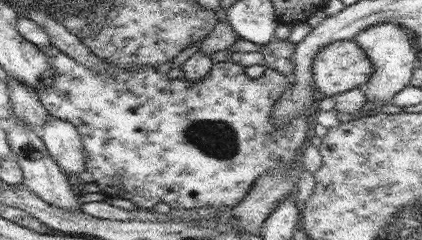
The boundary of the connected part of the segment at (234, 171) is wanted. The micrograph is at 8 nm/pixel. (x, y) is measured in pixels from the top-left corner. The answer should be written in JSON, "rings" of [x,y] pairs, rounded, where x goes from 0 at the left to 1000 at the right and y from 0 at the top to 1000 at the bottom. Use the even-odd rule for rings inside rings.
{"rings":[[[118,183],[111,200],[100,204],[107,225],[121,246],[126,279],[126,333],[116,358],[95,367],[88,379],[100,438],[111,454],[118,483],[152,496],[180,529],[190,583],[204,629],[204,717],[218,725],[223,763],[237,783],[237,808],[246,808],[261,825],[287,825],[308,833],[322,867],[336,875],[358,875],[379,842],[398,850],[405,871],[479,871],[502,867],[526,879],[521,892],[538,892],[545,871],[555,871],[566,854],[583,808],[592,800],[592,783],[607,767],[607,746],[621,738],[630,717],[654,717],[664,725],[668,704],[682,725],[692,675],[701,667],[701,650],[732,596],[739,567],[742,517],[725,475],[706,475],[692,504],[682,508],[682,529],[671,538],[673,554],[649,546],[640,483],[647,475],[649,442],[668,404],[675,379],[682,379],[694,358],[694,325],[668,313],[664,300],[633,283],[626,308],[611,325],[592,325],[581,279],[566,263],[550,263],[545,250],[533,258],[505,263],[498,304],[474,338],[448,342],[434,325],[405,329],[398,308],[374,296],[372,275],[327,275],[313,288],[289,288],[284,275],[268,267],[265,254],[244,250],[249,288],[244,300],[230,300],[201,271],[187,267],[171,238],[161,238],[147,221],[128,183]]]}

